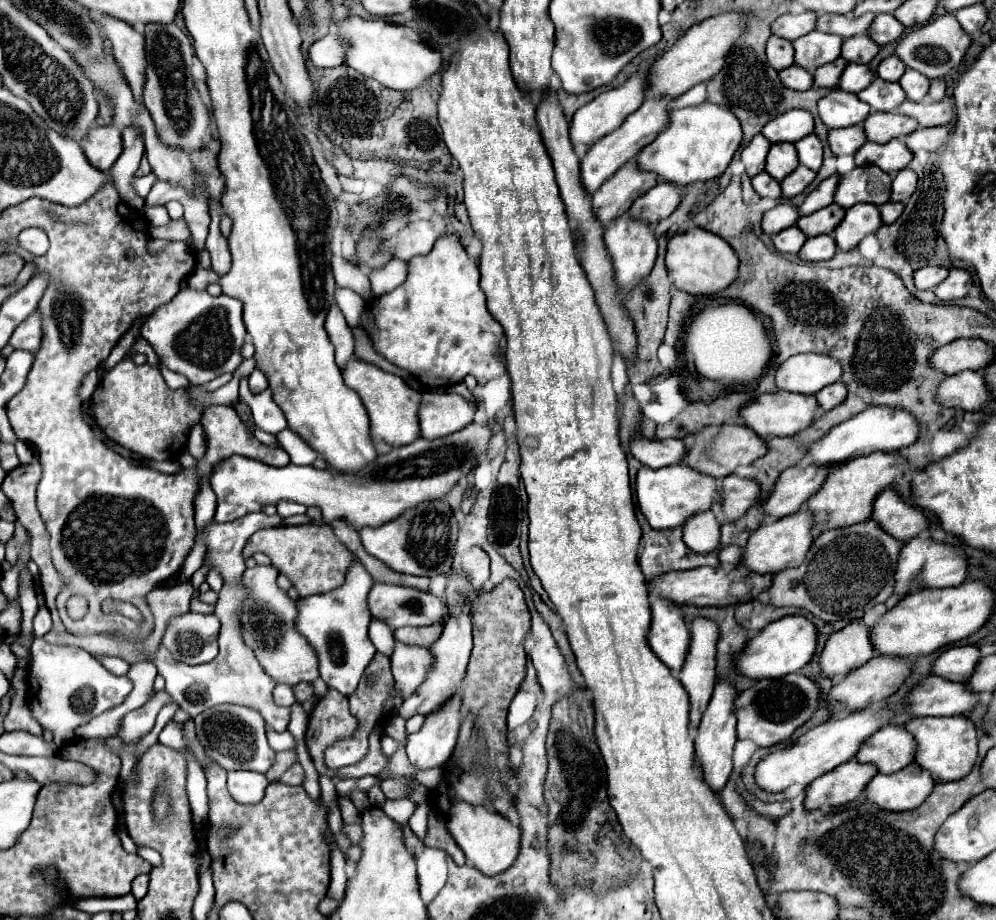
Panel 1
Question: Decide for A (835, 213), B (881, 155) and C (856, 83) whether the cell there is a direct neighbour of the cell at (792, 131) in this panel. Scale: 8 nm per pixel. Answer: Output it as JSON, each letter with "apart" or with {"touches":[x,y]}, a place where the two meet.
{"A":"apart","B":"apart","C":"apart"}

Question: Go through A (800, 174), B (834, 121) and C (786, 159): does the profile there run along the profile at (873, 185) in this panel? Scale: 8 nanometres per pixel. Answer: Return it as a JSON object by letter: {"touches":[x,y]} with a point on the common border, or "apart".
{"A":"apart","B":"apart","C":"apart"}

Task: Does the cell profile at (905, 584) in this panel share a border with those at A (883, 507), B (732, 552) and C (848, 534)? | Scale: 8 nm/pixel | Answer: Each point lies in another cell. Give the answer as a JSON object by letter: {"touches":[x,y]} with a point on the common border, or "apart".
{"A":{"touches":[911,538]},"B":"apart","C":{"touches":[894,575]}}

